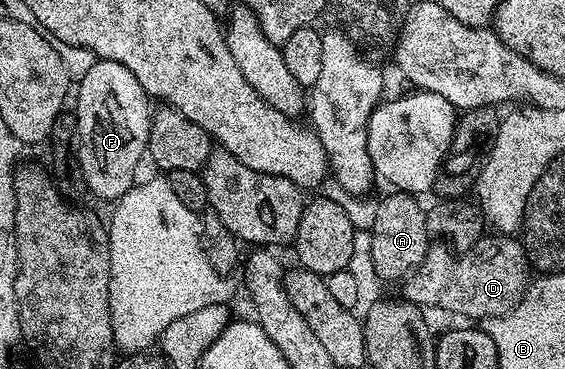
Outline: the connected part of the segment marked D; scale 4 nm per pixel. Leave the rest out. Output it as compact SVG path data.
M502 233L492 234L492 239L487 237L480 238L479 242L474 243L472 247L466 248L454 259L450 255L452 252L446 246L435 247L428 246L427 255L419 262L418 267L402 280L401 291L402 298L408 303L417 303L420 308L440 307L443 311L452 311L455 315L464 315L467 321L486 321L488 319L498 319L499 316L512 311L519 304L524 291L527 290L529 282L529 264L527 254L523 248L522 242L515 235L505 235Z

